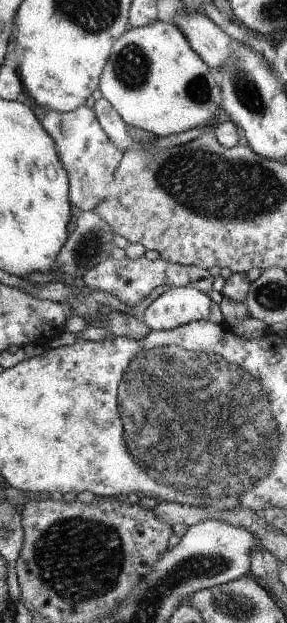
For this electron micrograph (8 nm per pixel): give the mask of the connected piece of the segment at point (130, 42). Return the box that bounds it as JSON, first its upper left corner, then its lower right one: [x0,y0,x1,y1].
[97,19,220,137]

